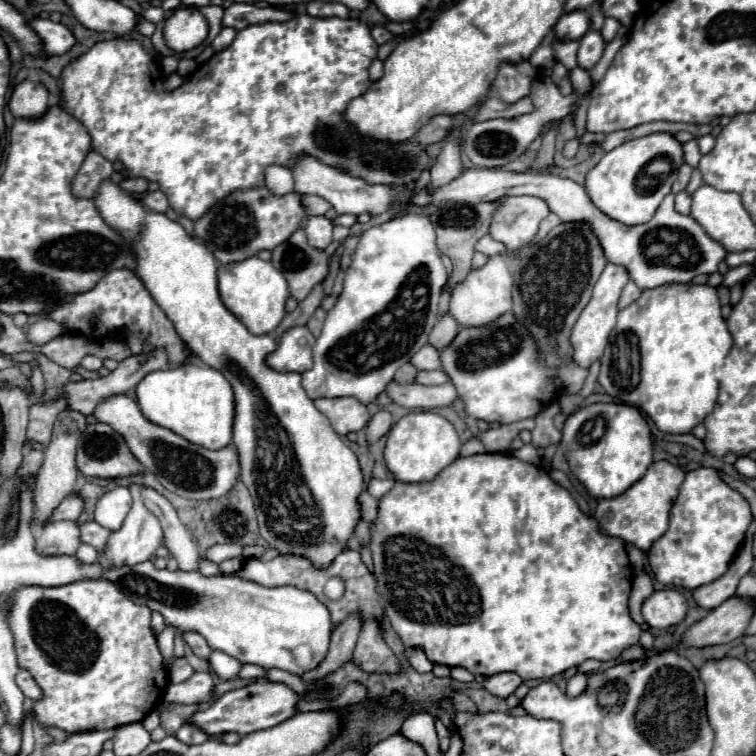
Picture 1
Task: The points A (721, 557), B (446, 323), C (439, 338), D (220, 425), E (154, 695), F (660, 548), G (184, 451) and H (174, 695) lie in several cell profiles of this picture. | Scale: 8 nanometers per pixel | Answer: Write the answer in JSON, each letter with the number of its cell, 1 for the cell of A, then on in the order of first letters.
{"A":1,"B":2,"C":2,"D":3,"E":4,"F":1,"G":5,"H":6}

